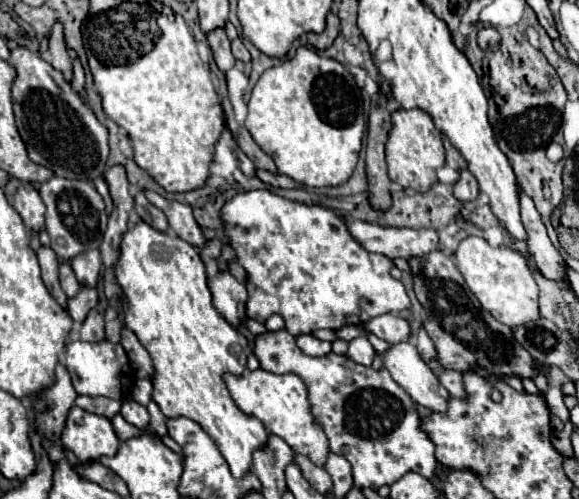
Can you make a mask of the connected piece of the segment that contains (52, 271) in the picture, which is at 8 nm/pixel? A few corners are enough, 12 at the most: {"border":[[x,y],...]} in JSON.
{"border":[[51,246],[37,250],[41,278],[61,306],[67,296],[59,286],[59,258]]}

